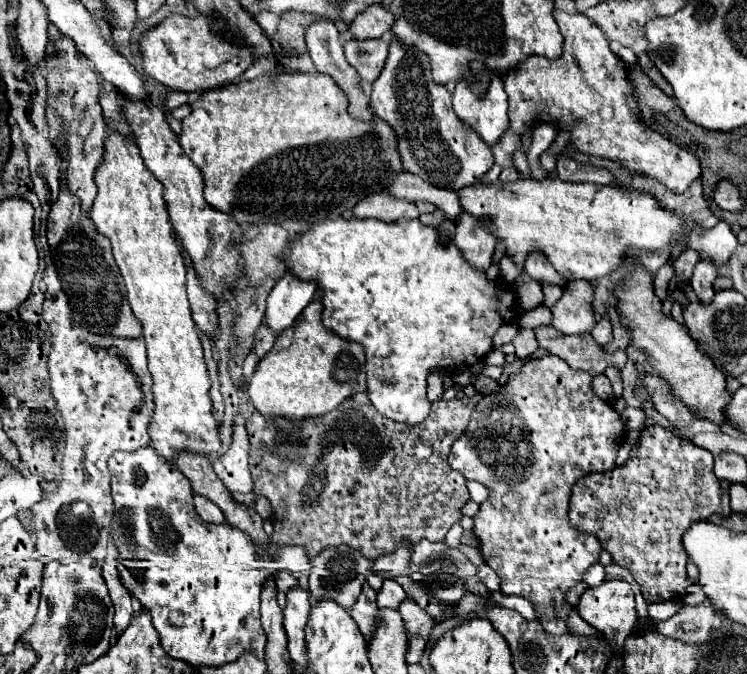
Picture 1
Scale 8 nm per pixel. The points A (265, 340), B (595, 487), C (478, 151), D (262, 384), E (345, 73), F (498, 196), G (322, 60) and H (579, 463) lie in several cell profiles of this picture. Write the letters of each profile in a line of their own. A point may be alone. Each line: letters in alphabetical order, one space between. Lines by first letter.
A
B
C
D
E G
F
H

